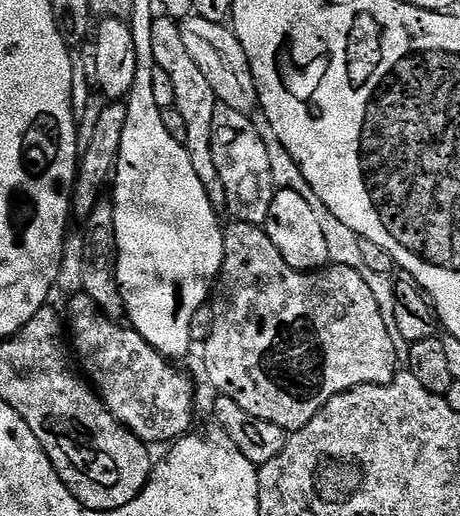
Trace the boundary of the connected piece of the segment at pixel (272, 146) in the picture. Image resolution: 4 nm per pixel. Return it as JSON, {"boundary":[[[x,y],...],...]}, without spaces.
{"boundary":[[[260,112],[254,113],[252,119],[253,123],[257,126],[259,140],[263,140],[263,144],[267,144],[267,157],[271,159],[271,176],[273,177],[274,187],[277,190],[294,190],[299,192],[299,196],[303,196],[303,200],[307,200],[307,204],[311,204],[311,209],[314,210],[315,217],[323,228],[323,237],[327,240],[329,262],[335,266],[355,268],[355,272],[359,272],[363,276],[363,280],[367,280],[367,288],[371,288],[371,292],[375,292],[377,303],[383,312],[383,324],[387,324],[387,332],[391,332],[393,339],[399,339],[399,324],[395,324],[395,296],[393,295],[392,281],[388,277],[371,272],[371,268],[367,268],[367,264],[363,264],[363,251],[359,249],[360,236],[355,232],[351,232],[351,228],[347,228],[347,224],[343,224],[343,220],[336,218],[317,199],[311,184],[307,184],[299,164],[295,164],[291,152],[287,152],[287,148],[283,148],[283,140],[279,140],[279,136],[275,136],[275,128],[271,128],[271,120],[267,120],[267,116]]]}

